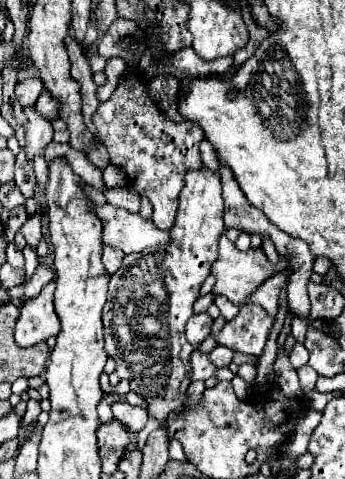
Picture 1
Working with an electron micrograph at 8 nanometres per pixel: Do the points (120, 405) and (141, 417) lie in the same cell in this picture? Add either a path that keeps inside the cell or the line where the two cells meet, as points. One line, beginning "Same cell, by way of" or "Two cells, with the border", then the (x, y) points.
Same cell, by way of (130, 413)

